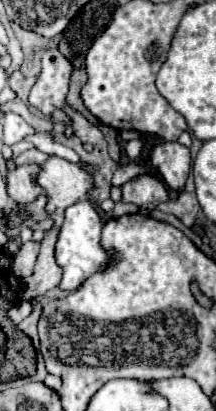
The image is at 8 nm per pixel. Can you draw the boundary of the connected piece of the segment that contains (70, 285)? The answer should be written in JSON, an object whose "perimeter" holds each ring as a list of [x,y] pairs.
{"perimeter":[[[79,201],[71,205],[65,211],[65,223],[61,227],[58,241],[55,247],[55,258],[63,269],[63,276],[59,289],[61,291],[73,291],[77,289],[89,275],[103,269],[109,263],[109,253],[99,247],[99,235],[101,235],[103,219],[101,215],[91,207],[89,201]]]}

